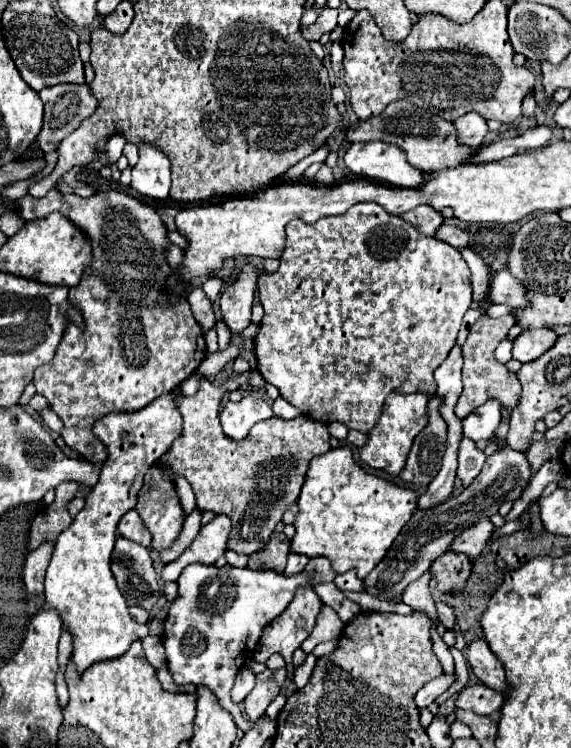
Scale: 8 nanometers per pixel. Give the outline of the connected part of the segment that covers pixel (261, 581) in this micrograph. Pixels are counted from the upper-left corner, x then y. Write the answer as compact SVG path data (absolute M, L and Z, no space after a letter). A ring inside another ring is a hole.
M206 564L184 568L178 580L178 596L164 622L164 646L174 682L178 686L208 686L220 704L234 714L242 732L256 726L240 714L240 708L230 700L230 690L238 670L254 656L262 630L288 608L300 586L312 586L312 572L284 576L272 570L234 568L230 564L222 568Z

